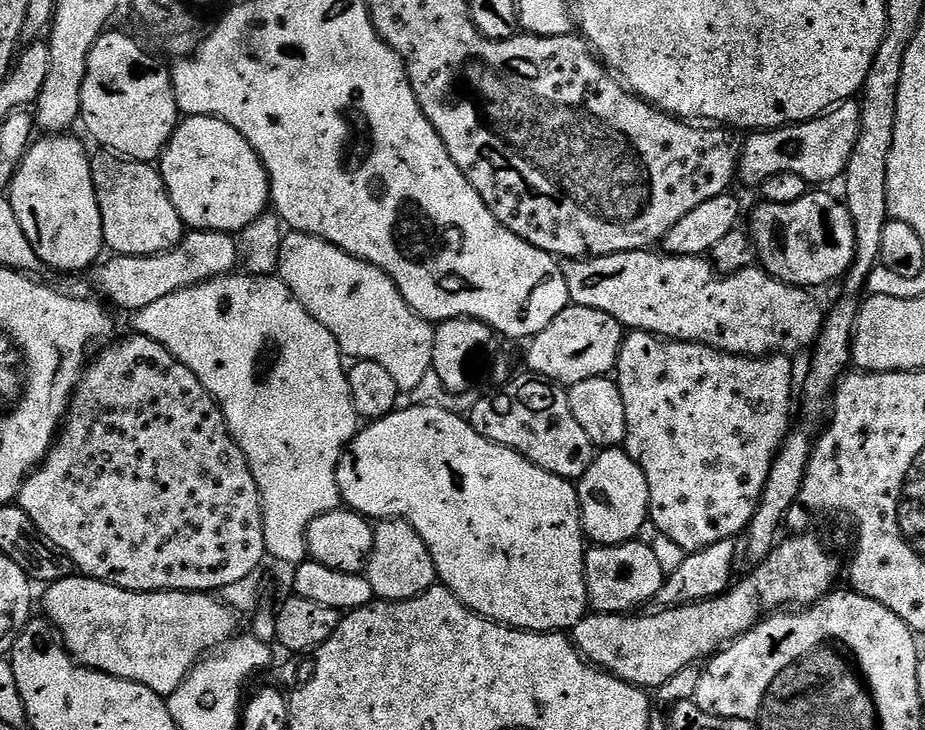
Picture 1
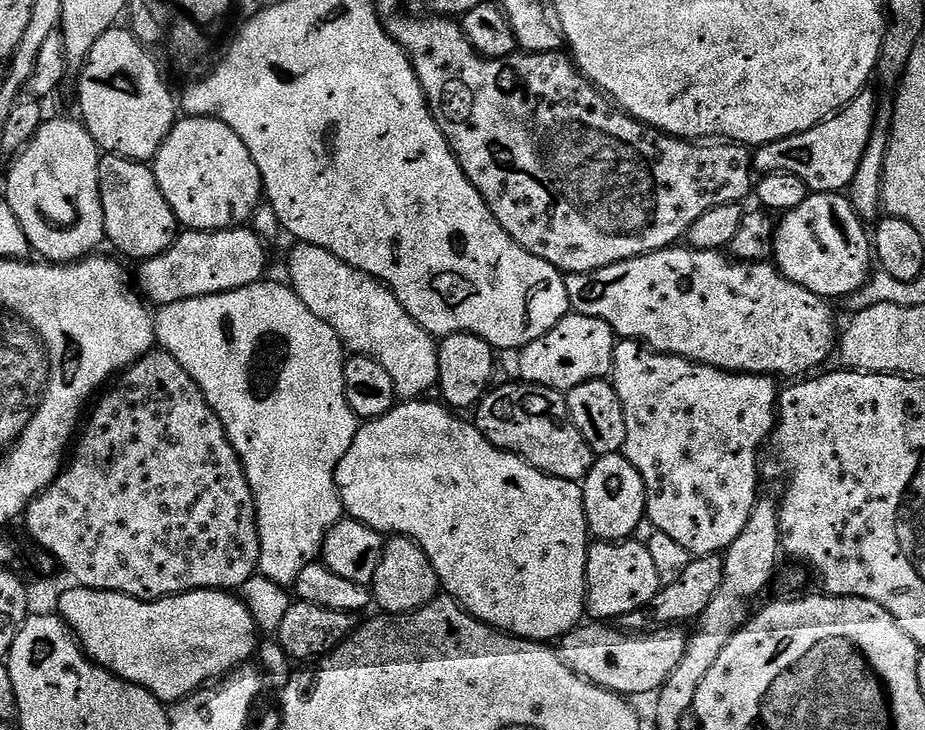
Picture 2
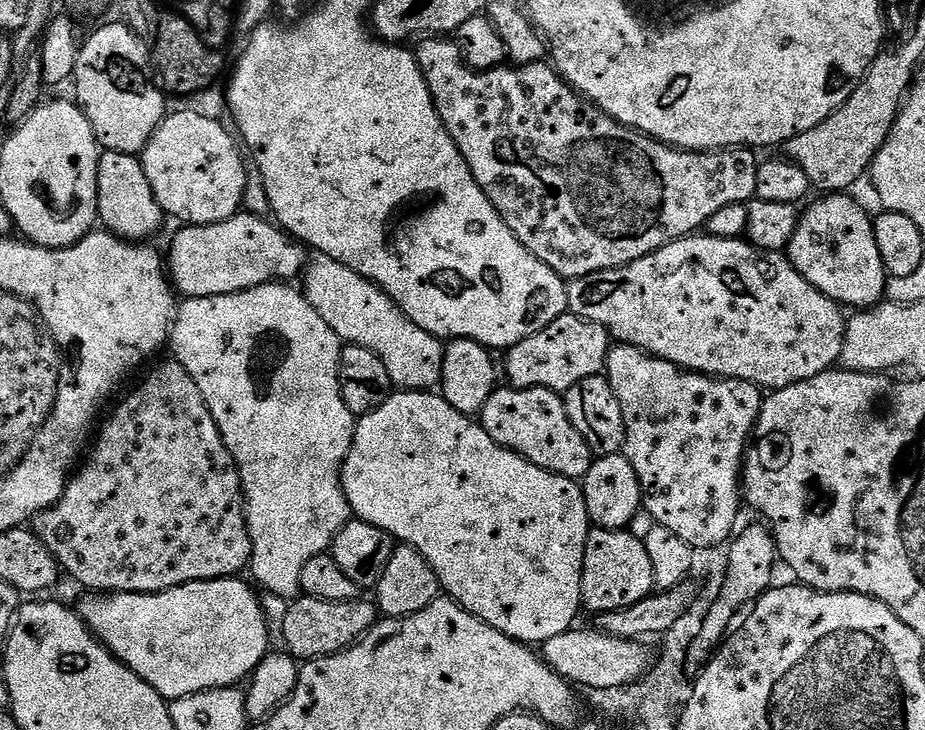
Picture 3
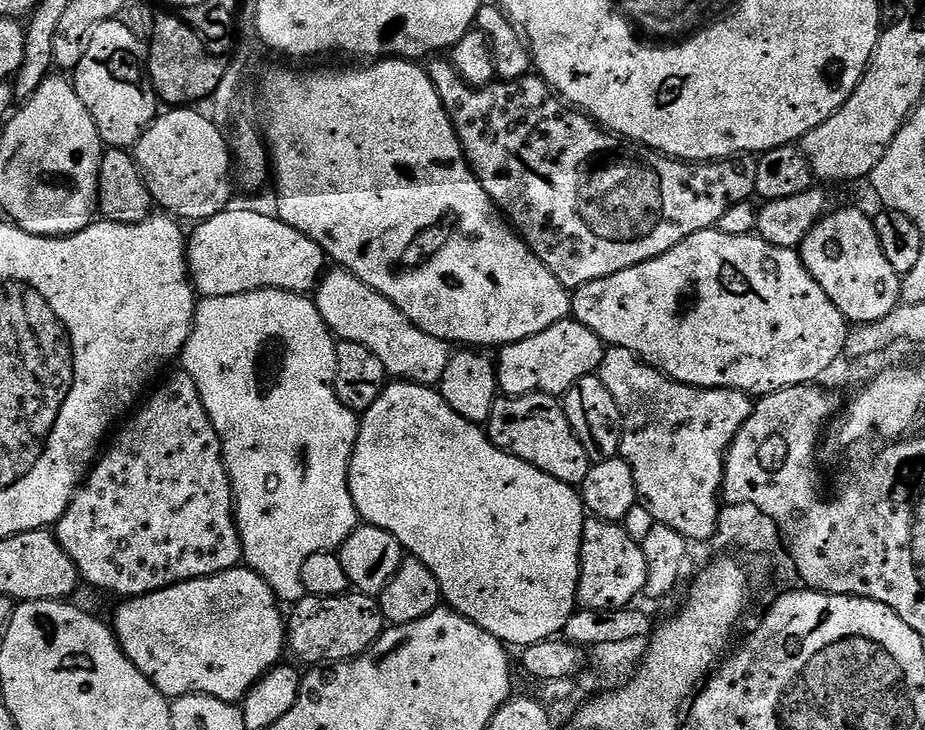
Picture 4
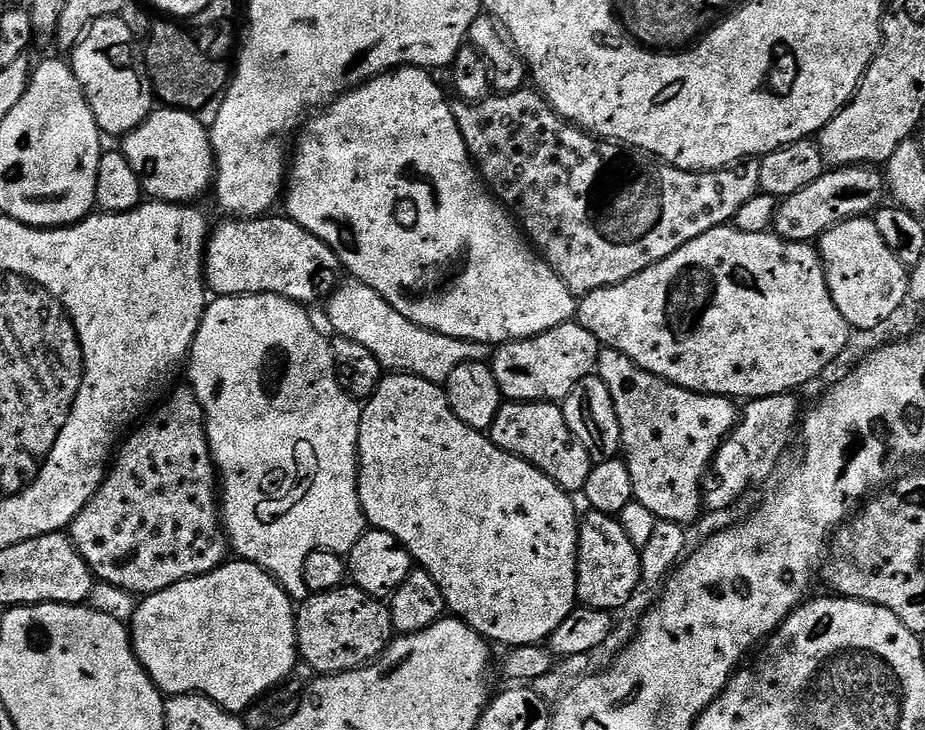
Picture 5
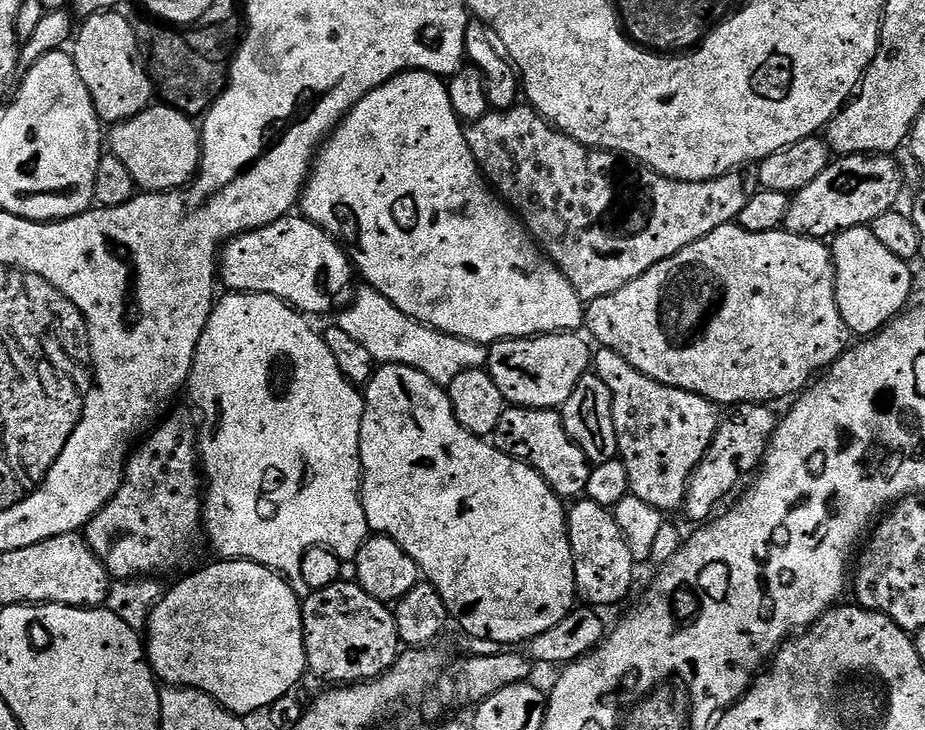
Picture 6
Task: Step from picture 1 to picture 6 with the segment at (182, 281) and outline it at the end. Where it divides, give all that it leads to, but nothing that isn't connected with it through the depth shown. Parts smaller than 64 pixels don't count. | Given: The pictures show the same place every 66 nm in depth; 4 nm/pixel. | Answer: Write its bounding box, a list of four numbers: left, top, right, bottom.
[218,214,354,318]

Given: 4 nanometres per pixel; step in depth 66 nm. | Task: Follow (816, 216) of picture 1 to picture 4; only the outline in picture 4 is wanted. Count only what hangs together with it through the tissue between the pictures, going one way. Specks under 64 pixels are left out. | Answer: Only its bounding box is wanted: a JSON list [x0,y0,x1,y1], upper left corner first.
[798,208,902,325]

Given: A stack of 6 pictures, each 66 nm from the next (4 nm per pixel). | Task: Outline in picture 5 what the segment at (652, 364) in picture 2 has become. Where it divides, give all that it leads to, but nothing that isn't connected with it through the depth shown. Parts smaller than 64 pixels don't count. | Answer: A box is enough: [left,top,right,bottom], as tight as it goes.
[596,347,738,526]

